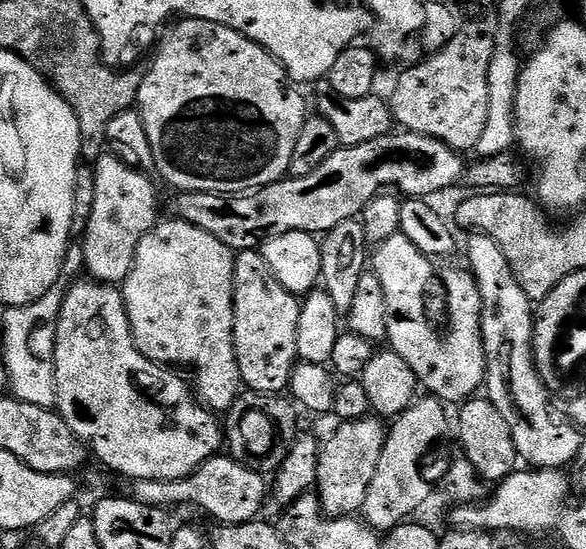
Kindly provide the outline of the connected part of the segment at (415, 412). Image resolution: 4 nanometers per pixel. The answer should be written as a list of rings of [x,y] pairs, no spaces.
[[[421,396],[398,418],[392,419],[385,435],[379,468],[375,468],[375,480],[371,480],[367,500],[363,500],[363,508],[359,511],[365,525],[372,530],[394,530],[401,523],[410,521],[416,515],[413,514],[416,510],[424,508],[429,498],[429,482],[421,475],[421,461],[429,446],[435,445],[448,430],[450,433],[451,414],[445,410],[448,410],[446,403],[441,399]]]

